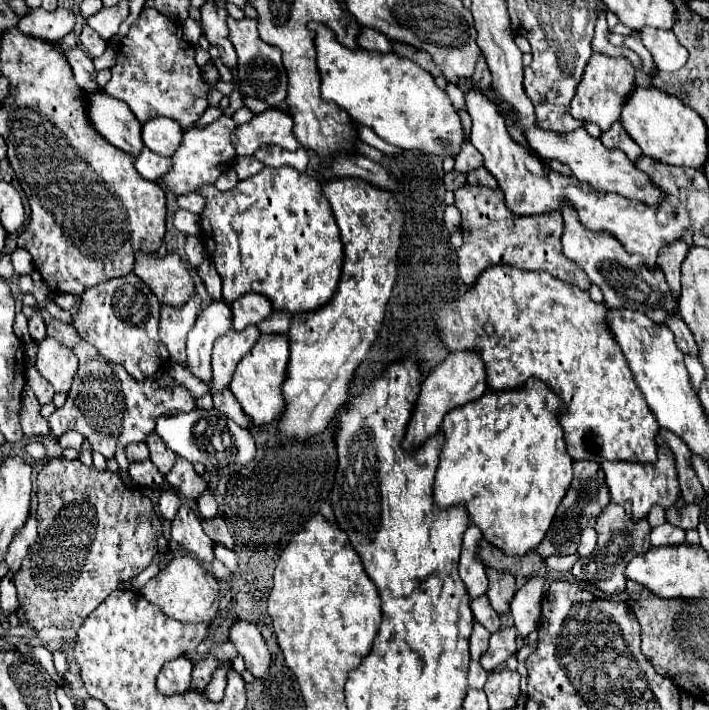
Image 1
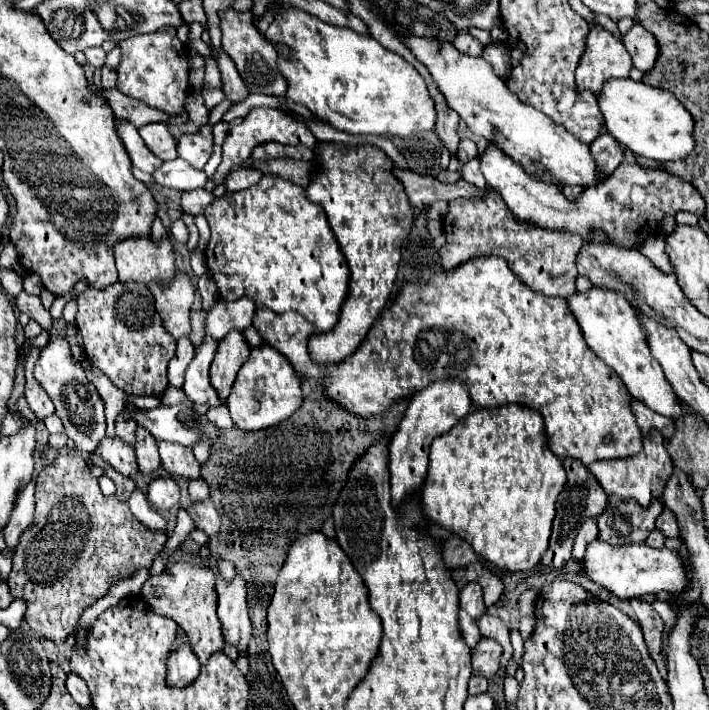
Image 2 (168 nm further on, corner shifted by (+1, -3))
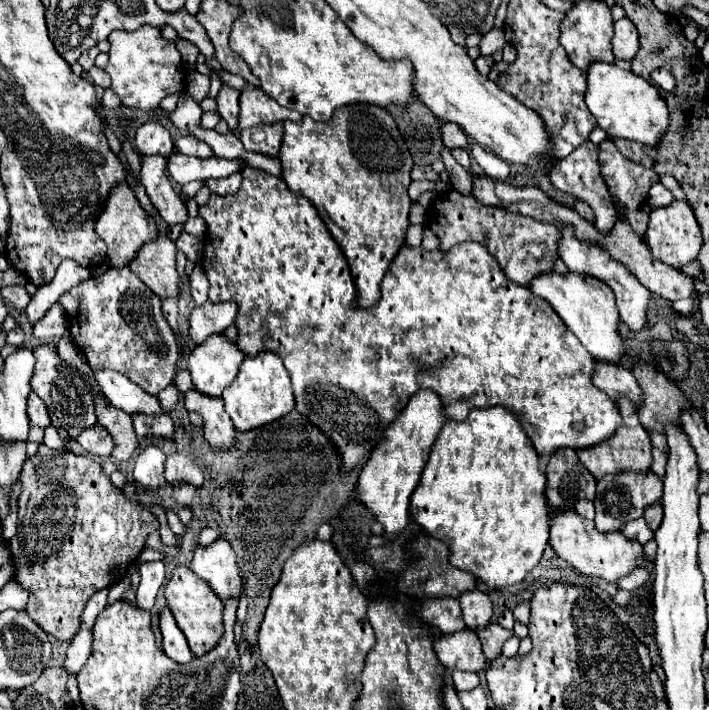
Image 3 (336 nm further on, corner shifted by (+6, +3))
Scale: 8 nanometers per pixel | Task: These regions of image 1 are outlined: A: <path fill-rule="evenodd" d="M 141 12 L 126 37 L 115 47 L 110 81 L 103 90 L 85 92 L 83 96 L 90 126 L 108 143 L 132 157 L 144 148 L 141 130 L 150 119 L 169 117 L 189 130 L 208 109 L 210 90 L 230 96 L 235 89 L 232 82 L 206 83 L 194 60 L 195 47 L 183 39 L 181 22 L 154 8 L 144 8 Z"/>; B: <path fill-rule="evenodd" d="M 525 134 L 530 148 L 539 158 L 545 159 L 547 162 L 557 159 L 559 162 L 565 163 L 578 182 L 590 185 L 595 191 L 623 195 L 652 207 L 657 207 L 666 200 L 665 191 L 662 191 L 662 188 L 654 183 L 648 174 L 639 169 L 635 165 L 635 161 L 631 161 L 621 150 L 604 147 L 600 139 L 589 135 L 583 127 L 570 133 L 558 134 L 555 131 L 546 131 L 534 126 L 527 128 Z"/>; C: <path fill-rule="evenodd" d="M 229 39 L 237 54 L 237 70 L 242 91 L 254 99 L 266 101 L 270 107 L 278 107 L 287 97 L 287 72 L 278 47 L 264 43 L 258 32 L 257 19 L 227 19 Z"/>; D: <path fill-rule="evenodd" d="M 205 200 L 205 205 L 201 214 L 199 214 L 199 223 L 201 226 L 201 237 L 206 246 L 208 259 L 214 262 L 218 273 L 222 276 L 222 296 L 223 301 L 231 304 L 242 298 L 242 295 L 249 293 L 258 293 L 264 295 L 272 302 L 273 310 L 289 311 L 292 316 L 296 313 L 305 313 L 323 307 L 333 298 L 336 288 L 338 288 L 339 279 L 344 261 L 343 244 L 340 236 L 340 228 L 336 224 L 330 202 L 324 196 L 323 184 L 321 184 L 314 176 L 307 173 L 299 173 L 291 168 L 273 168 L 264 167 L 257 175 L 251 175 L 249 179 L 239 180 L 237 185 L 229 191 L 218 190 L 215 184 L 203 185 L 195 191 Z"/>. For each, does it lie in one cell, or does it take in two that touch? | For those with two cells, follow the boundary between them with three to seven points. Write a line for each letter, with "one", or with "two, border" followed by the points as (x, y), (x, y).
A: two, border (102, 90), (121, 99), (134, 117), (142, 124)
B: one
C: one
D: one

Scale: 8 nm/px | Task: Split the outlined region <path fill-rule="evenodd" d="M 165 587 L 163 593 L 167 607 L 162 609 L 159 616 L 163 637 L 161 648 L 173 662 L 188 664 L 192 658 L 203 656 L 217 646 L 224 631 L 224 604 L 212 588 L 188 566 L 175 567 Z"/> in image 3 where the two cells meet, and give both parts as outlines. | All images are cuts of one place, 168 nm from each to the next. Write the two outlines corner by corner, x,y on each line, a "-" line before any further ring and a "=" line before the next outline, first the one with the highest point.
188,566
175,567
170,580
165,583
165,587
163,593
167,608
172,612
178,628
186,636
190,650
195,654
195,657
203,656
215,648
224,631
224,604
212,588
=
163,608
159,618
159,628
163,637
161,648
164,654
179,665
188,664
195,657
195,654
190,650
186,636
176,625
176,620
170,609

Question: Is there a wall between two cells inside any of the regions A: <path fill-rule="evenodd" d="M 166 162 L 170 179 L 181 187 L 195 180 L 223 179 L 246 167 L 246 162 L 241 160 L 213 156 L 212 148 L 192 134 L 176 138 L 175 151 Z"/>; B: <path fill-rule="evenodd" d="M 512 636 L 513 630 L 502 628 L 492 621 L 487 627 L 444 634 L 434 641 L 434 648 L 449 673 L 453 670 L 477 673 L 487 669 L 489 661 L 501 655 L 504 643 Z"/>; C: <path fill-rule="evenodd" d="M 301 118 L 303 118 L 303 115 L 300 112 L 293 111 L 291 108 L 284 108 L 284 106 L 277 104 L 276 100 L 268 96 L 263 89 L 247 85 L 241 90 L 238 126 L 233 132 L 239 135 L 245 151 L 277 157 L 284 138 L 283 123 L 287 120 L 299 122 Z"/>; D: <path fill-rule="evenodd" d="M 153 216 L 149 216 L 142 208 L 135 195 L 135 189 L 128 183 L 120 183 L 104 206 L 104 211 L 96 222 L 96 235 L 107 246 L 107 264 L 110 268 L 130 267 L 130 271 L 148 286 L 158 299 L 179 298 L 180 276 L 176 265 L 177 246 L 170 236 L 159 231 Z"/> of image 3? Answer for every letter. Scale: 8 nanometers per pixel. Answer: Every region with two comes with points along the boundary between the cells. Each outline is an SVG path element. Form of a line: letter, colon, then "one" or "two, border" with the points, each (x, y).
A: two, border (175, 151), (202, 158), (212, 155)
B: two, border (475, 630), (482, 651), (488, 661)
C: two, border (282, 123), (257, 124), (243, 130), (239, 135)
D: two, border (159, 231), (155, 240), (146, 243), (139, 250), (131, 260), (130, 266)

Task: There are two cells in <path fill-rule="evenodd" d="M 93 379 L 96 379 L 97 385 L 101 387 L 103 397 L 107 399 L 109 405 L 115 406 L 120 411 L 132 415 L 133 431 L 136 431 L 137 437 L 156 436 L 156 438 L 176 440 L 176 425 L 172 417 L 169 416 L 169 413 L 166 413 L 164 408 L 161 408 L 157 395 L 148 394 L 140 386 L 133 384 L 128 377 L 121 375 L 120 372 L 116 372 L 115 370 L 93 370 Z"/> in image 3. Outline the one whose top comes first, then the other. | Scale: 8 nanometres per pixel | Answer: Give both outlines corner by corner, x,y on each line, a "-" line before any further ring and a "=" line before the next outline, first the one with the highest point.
111,369
93,370
93,379
101,387
103,397
109,405
119,408
130,415
144,413
145,416
167,414
161,408
157,395
148,394
144,389
133,384
128,377
=
133,413
133,431
137,437
168,438
176,440
177,430
169,413
161,416
145,416
144,413

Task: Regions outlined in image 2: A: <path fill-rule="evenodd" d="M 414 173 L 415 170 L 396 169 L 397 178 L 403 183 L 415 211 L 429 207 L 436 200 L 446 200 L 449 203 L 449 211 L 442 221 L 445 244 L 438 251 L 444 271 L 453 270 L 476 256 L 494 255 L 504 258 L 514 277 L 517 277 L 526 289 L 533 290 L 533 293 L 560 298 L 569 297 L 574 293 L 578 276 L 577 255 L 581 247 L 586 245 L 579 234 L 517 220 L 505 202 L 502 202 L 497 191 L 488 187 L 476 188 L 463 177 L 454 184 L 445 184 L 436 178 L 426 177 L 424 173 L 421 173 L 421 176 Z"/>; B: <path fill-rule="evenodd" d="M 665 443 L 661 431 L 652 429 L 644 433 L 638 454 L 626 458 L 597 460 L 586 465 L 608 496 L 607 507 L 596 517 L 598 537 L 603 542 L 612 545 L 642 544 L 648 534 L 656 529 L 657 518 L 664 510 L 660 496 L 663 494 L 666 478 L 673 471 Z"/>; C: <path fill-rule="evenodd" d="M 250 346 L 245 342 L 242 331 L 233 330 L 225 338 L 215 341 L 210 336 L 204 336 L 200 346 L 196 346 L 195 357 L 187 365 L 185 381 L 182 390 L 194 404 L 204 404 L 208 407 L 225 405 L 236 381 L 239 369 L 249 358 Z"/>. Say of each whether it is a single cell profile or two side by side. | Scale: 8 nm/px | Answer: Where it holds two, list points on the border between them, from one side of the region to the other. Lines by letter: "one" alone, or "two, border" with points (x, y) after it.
A: two, border (488, 189), (481, 198), (456, 197), (448, 202)
B: two, border (608, 496), (616, 495), (623, 499), (631, 498), (644, 506), (655, 497), (659, 498)
C: two, border (218, 341), (209, 363), (209, 384), (225, 401)

